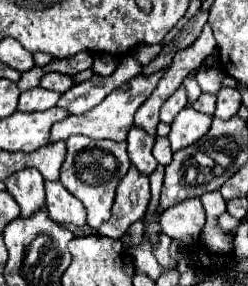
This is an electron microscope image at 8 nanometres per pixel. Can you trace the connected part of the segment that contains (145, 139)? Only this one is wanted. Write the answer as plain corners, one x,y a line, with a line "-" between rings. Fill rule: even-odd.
131,126
127,136
127,154
129,154
129,160
137,166
137,170
147,176
157,168
157,160
151,154
153,144
155,144
155,138
139,130
137,126

